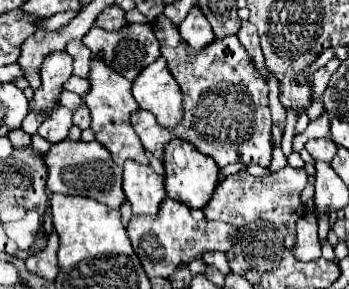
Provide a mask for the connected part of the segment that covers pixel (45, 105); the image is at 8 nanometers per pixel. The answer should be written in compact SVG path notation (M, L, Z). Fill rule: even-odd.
M54 52L46 58L46 64L42 64L42 86L34 90L30 110L48 114L60 104L62 86L72 76L72 60L68 52Z

